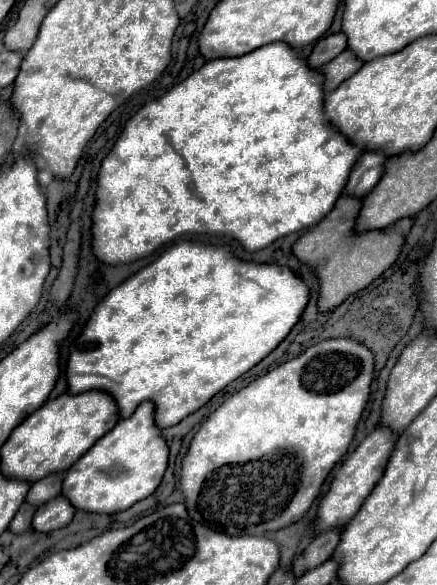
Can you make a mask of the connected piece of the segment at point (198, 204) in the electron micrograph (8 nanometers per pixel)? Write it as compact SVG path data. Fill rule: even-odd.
M273 42L263 48L257 48L249 54L235 56L235 58L217 58L209 60L201 70L193 72L187 80L173 86L163 96L147 102L135 116L131 116L117 138L115 146L109 150L109 154L103 158L99 174L97 174L97 190L95 190L95 208L93 208L93 226L91 226L91 248L97 260L103 264L129 264L137 258L145 258L153 254L157 248L173 242L179 236L185 234L225 234L233 236L245 250L255 252L271 242L275 242L281 236L287 236L291 232L315 226L331 208L335 206L337 198L341 196L347 176L351 172L351 164L361 156L361 146L351 146L341 132L335 130L335 126L329 124L329 120L323 114L323 84L319 84L319 70L307 68L307 62L291 50L285 42Z

